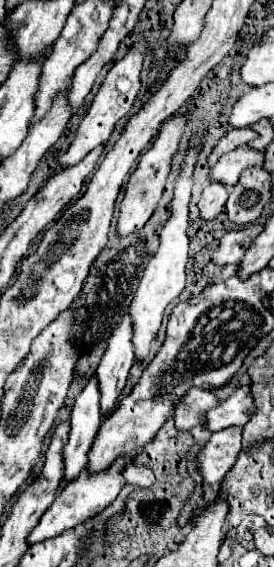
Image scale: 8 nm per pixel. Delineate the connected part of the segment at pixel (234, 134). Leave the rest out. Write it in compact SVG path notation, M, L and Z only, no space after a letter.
M246 127L246 129L230 129L230 131L216 143L216 147L212 149L212 153L210 153L210 157L208 157L208 165L214 165L224 153L228 153L228 151L240 147L240 145L246 145L246 143L252 141L254 137L256 137L256 133L254 133L250 127Z

